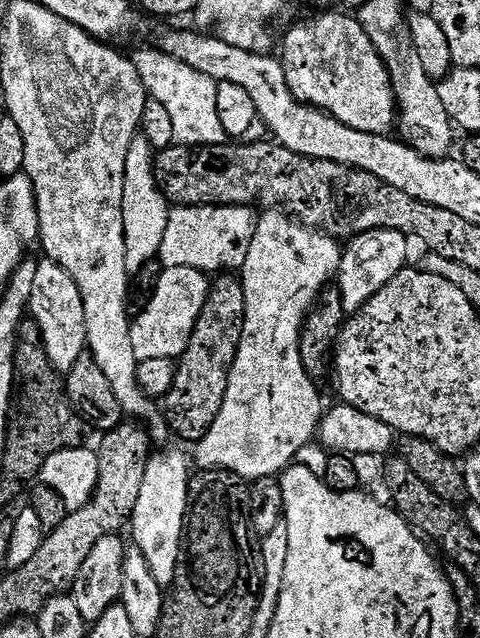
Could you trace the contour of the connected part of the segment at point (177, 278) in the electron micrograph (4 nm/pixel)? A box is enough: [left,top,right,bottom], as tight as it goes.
[131,267,211,363]

